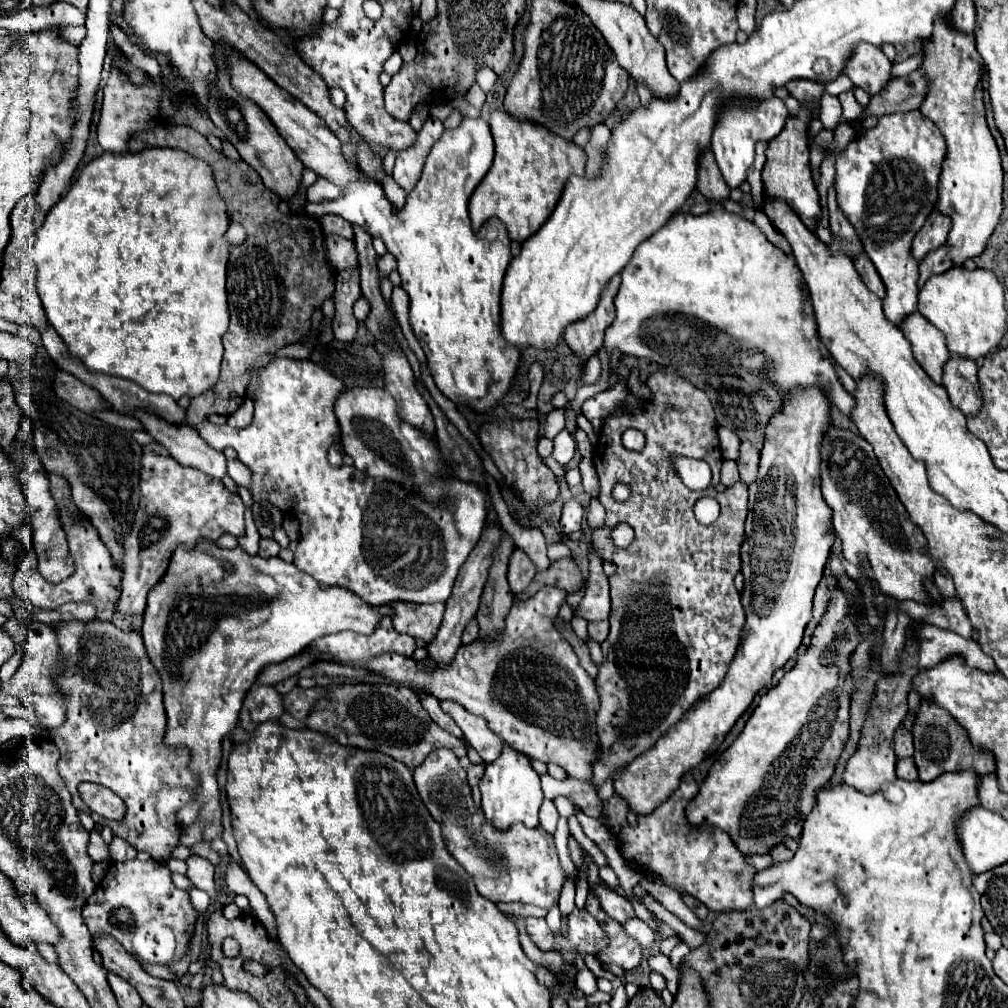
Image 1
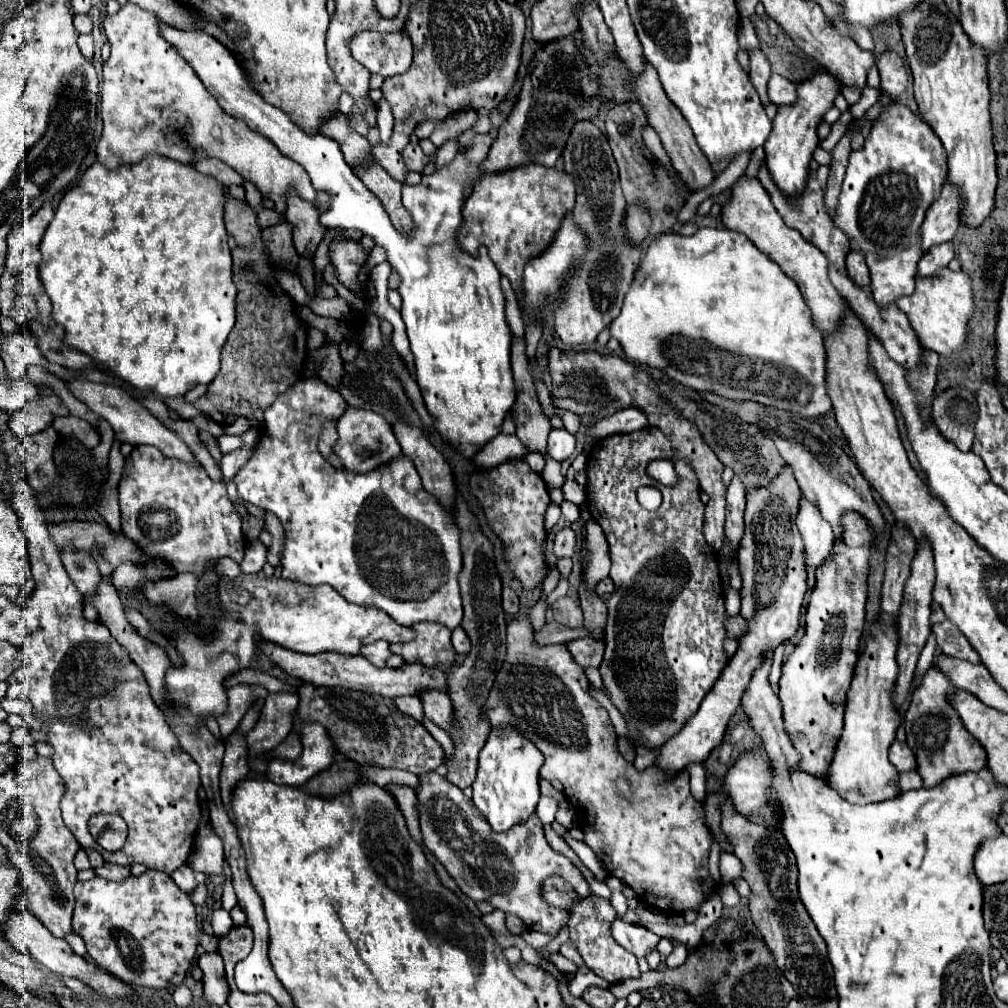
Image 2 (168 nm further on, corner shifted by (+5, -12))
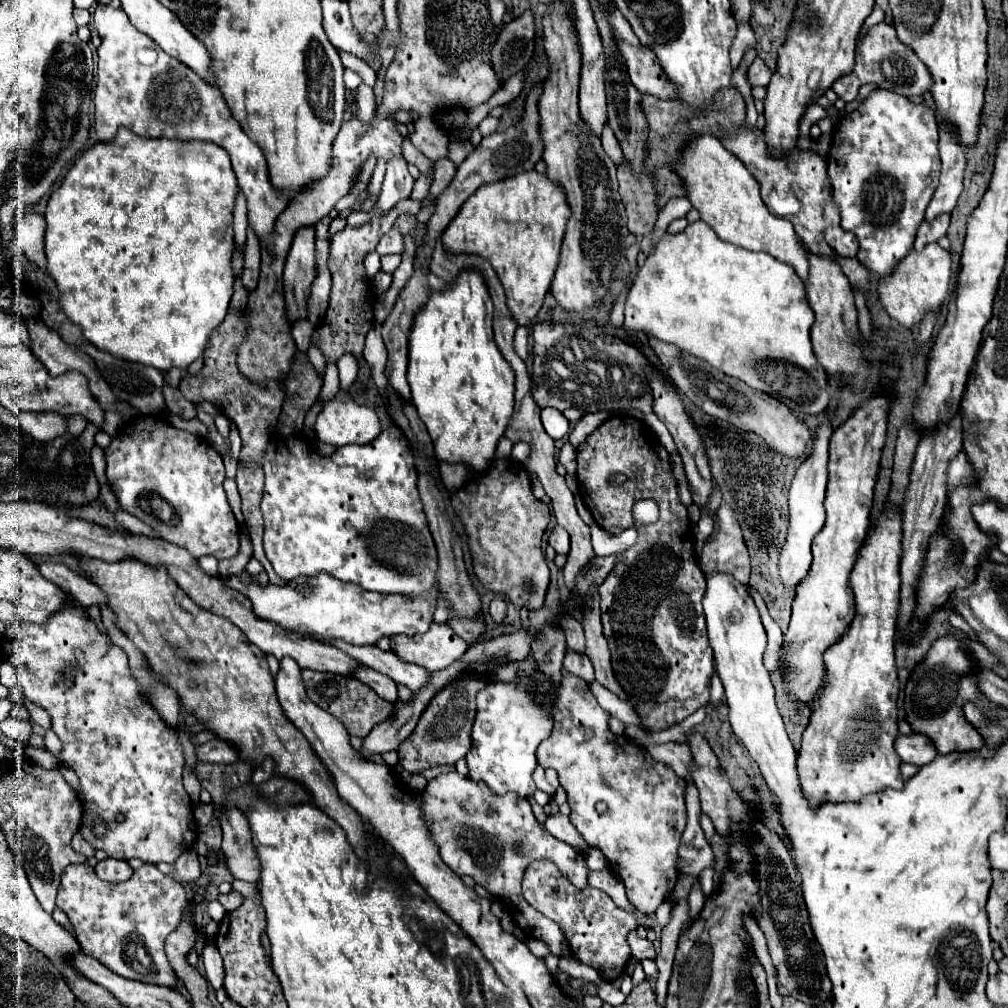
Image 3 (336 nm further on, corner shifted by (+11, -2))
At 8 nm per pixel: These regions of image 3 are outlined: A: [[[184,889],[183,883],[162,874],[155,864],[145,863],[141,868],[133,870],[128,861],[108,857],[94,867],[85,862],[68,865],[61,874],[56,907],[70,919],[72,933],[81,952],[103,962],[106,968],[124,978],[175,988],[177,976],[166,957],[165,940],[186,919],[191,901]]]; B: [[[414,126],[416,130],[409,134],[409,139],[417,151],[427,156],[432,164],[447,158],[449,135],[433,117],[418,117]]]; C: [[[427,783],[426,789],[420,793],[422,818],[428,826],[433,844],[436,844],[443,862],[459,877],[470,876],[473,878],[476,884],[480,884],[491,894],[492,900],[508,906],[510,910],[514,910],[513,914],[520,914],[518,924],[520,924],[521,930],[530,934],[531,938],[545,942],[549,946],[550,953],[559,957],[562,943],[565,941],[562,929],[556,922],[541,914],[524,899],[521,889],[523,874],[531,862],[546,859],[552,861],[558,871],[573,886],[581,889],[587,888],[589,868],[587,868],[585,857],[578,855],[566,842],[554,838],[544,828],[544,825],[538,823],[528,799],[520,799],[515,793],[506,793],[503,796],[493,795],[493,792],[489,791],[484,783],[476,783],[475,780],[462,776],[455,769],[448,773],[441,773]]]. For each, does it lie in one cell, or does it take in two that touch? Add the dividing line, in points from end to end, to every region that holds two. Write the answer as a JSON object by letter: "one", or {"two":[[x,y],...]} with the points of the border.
{"A":{"two":[[93,867],[98,876],[113,882],[123,881],[134,870]]},"B":"one","C":"one"}

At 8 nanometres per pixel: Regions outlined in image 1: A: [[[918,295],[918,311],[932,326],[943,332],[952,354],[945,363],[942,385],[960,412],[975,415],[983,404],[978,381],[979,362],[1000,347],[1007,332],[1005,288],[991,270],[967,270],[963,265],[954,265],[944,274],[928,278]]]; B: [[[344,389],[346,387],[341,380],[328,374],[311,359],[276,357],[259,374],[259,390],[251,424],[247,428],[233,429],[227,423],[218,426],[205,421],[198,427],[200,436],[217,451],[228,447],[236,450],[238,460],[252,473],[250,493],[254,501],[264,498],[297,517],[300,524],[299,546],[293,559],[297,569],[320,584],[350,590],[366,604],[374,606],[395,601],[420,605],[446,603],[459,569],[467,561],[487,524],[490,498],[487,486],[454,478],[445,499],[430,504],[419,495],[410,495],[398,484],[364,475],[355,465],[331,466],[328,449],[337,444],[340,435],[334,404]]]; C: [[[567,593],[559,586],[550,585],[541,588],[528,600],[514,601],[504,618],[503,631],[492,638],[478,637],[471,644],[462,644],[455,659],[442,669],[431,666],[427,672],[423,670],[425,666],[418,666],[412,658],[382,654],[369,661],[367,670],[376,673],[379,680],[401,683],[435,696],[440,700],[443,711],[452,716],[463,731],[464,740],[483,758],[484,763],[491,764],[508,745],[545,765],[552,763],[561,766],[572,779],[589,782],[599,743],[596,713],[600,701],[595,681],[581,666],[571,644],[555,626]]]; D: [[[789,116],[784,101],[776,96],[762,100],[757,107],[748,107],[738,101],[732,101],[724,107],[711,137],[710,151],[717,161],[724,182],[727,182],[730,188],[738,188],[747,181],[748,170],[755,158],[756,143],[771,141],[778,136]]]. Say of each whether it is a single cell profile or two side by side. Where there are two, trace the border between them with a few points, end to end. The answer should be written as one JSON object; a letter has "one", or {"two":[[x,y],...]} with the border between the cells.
{"A":{"two":[[952,355],[962,355],[978,362]]},"B":"one","C":{"two":[[440,701],[443,699],[454,701],[464,709],[482,716],[506,744]]},"D":"one"}

